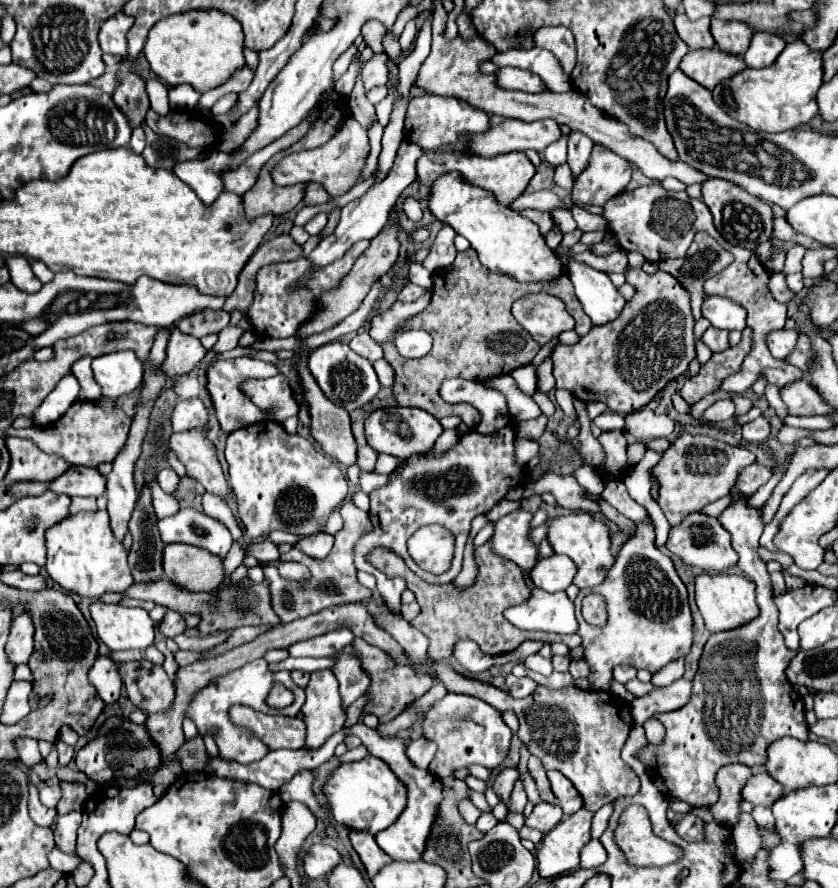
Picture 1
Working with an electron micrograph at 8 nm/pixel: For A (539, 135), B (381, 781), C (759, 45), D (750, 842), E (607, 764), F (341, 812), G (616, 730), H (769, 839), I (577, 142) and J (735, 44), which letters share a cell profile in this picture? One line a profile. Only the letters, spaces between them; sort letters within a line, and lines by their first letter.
A
B F
C
D
E G
H
I
J

